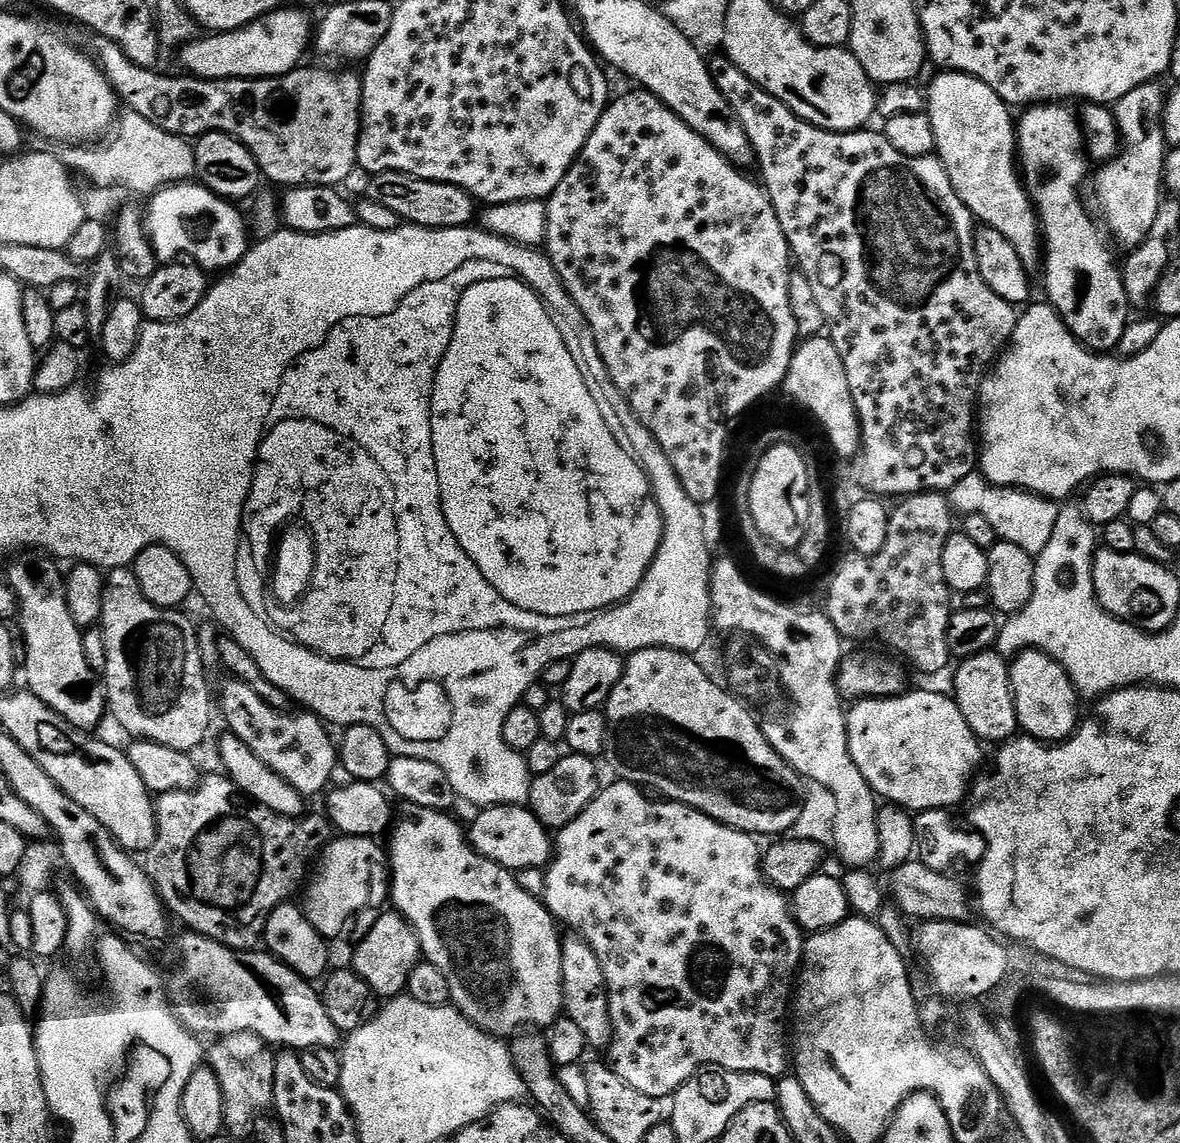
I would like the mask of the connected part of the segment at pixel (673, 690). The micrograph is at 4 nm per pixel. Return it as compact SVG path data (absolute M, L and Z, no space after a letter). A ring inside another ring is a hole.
M647 648L631 653L622 678L603 709L608 720L606 757L621 781L637 786L649 784L653 793L661 792L656 794L697 808L739 832L751 832L760 838L791 833L802 812L802 777L770 746L758 720L756 724L755 718L729 692L727 687L719 688L710 682L694 656L687 652Z

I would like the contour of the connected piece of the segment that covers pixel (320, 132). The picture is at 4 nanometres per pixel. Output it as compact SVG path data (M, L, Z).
M99 34L87 37L86 51L106 74L117 97L124 100L127 111L142 114L154 126L175 136L199 138L208 132L225 132L250 150L258 162L265 181L273 180L284 184L285 189L336 188L351 174L357 171L356 151L360 137L360 103L362 102L361 73L331 72L328 68L297 67L295 72L285 76L266 76L258 80L203 80L200 76L179 74L163 76L156 68L138 66L110 38Z

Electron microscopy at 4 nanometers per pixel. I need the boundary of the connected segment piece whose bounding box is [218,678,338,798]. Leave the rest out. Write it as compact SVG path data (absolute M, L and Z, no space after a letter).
M228 678L224 684L224 689L218 692L218 708L224 711L224 720L228 723L227 731L231 735L242 738L242 742L246 742L246 746L253 754L262 762L266 762L266 766L270 766L270 770L274 770L281 778L290 786L294 786L294 790L298 790L301 796L311 798L316 796L328 783L332 780L332 775L338 772L338 744L328 731L329 725L321 720L319 716L307 710L289 710L280 711L272 708L262 698L258 696L250 688L237 678Z

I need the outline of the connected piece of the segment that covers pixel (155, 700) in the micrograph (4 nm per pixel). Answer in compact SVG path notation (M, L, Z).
M131 567L114 568L107 573L104 581L104 601L102 602L102 614L100 615L99 627L102 629L104 637L106 638L106 670L103 672L102 676L106 681L106 695L111 719L113 716L113 718L129 732L129 737L137 740L158 742L170 750L178 750L179 752L192 754L195 753L195 748L207 738L208 731L212 728L214 692L208 689L208 676L204 673L204 671L206 671L206 665L200 653L200 637L198 635L197 625L195 623L192 625L182 613L183 611L175 608L154 606L154 602L150 602L150 598L146 598L146 594L142 594L142 586L138 582L136 573Z

